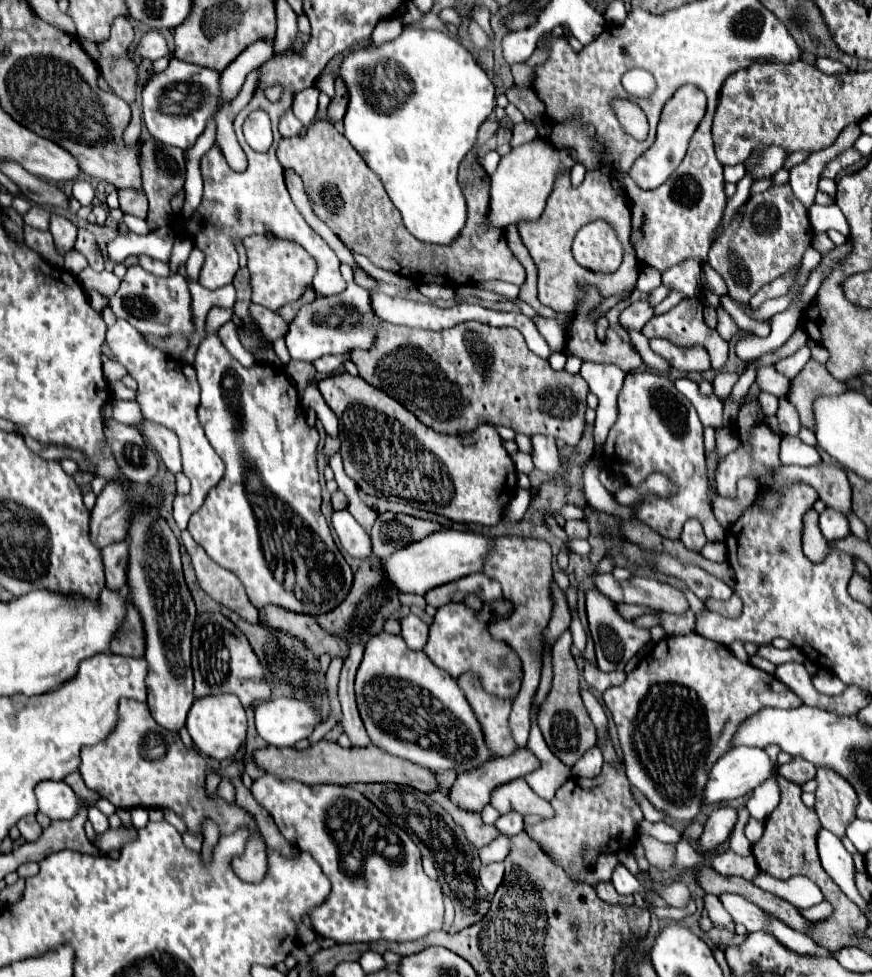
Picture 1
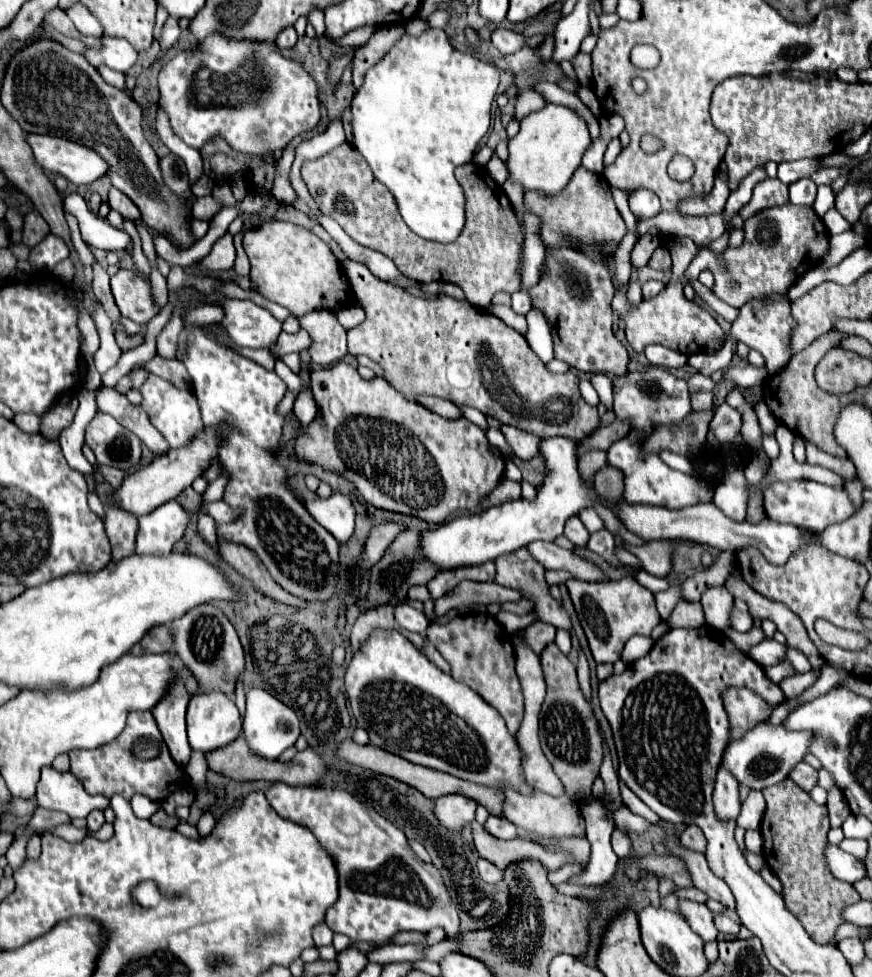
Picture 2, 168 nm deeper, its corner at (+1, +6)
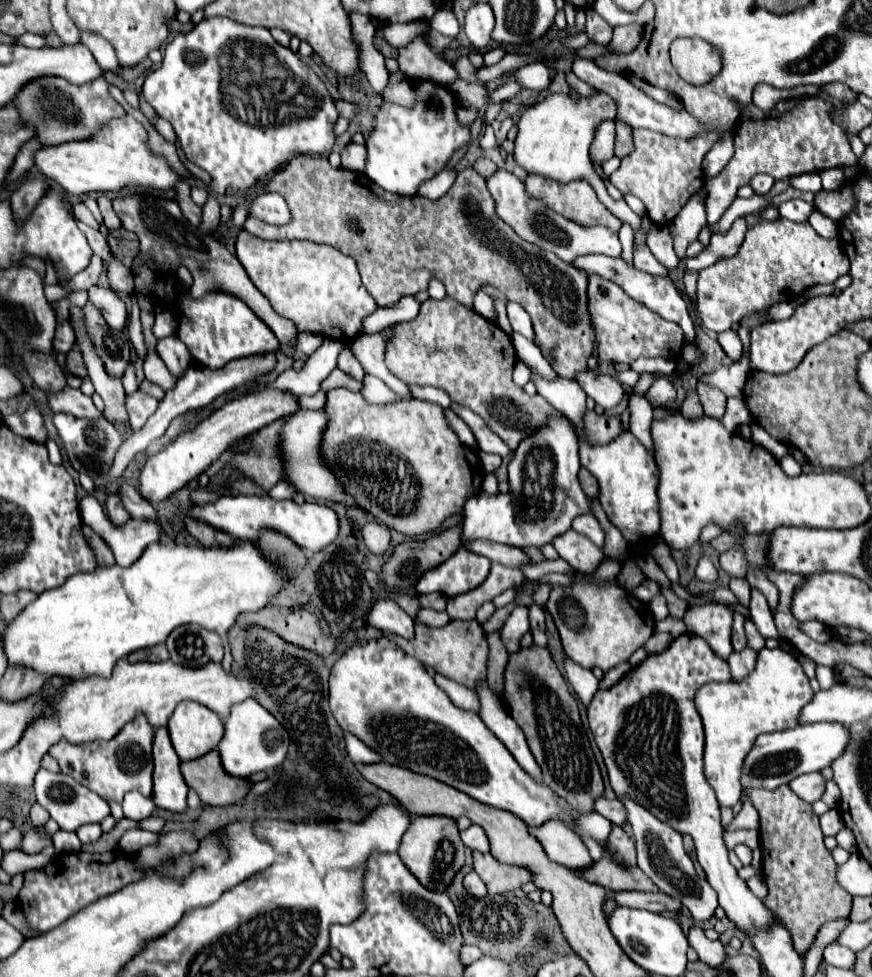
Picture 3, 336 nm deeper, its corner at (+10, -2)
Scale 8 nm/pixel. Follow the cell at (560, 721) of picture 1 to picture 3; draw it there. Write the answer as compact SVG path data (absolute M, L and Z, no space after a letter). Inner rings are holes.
M533 644L531 648L521 648L509 654L503 678L503 706L525 732L529 750L543 772L543 784L559 794L573 810L593 812L595 800L603 796L603 780L581 726L577 702L569 694L549 650Z

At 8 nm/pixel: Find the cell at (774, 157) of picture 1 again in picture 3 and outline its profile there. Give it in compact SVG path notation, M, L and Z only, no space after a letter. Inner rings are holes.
M738 218L727 234L713 234L707 250L703 250L695 258L685 260L685 272L699 272L699 270L715 264L719 256L723 256L723 258L735 256L741 248L741 242L743 242L743 236L745 236L747 229L745 220Z

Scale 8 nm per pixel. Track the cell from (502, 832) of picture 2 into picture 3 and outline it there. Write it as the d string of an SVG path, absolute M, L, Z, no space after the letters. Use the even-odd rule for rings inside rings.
M471 824L467 830L461 832L461 840L467 848L471 850L479 850L479 852L489 852L489 842L487 842L487 836L483 832L481 826L477 824Z

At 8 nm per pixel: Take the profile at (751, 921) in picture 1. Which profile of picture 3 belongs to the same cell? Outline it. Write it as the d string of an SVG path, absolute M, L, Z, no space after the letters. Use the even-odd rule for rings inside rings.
M619 798L627 812L627 822L633 828L637 842L637 866L653 880L653 884L671 898L681 900L681 904L691 912L695 920L709 920L717 908L717 894L707 880L697 878L691 858L683 850L683 836L669 828L665 822L657 820L647 808L641 808L635 800Z

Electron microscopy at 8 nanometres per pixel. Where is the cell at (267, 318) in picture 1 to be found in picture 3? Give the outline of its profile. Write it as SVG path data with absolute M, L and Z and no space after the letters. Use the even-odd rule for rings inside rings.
M299 332L297 334L297 344L293 346L293 350L297 350L303 356L311 356L321 344L323 344L323 336L321 334L317 336L317 334L303 334L303 332Z

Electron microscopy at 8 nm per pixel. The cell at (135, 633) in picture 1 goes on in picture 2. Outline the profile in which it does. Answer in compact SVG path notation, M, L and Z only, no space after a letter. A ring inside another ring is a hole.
M158 624L150 628L150 632L146 632L146 636L142 636L142 640L134 644L130 652L132 654L160 654L160 652L168 652L170 648L172 648L172 634L164 624Z

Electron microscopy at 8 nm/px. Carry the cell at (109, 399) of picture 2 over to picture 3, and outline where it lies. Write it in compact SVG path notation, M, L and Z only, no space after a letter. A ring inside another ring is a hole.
M65 386L59 392L47 392L47 404L53 412L63 412L63 414L71 414L75 418L99 418L103 416L91 402L91 398L87 398L85 394L81 394L75 388Z

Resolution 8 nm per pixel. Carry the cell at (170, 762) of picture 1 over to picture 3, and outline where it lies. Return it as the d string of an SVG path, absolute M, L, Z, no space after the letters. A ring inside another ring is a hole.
M137 714L131 722L123 726L123 730L113 740L93 740L93 744L69 744L61 740L49 748L49 754L59 762L61 772L73 776L79 784L97 792L105 800L123 800L125 792L137 790L143 796L151 796L153 790L153 744L155 728L145 720L145 714Z

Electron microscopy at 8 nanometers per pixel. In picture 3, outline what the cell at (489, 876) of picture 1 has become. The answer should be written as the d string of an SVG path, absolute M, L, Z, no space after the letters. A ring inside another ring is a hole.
M469 872L467 876L465 876L465 890L471 894L471 896L475 896L475 898L483 898L485 894L487 894L487 888L485 888L485 884L483 884L483 880L475 874L475 872Z

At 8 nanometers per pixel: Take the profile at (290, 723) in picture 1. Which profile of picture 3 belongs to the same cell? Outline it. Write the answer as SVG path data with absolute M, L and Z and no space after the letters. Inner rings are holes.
M249 698L245 702L233 704L217 750L221 756L221 766L229 776L247 778L249 774L255 772L273 772L275 768L279 768L285 760L287 746L289 746L287 730L257 700Z

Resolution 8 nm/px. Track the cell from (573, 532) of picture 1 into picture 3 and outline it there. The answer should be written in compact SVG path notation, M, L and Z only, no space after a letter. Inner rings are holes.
M569 530L561 536L557 536L553 540L553 546L555 546L559 558L569 562L575 572L591 574L605 560L603 550L597 548L587 536L581 536L575 530Z

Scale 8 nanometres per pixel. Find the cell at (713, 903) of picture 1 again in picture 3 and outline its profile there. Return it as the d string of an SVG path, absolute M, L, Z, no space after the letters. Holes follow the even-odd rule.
M609 890L609 896L617 902L617 906L629 906L629 908L641 908L647 912L665 912L665 910L681 910L679 900L671 900L671 896L665 896L663 892L649 894L649 892L613 892Z

